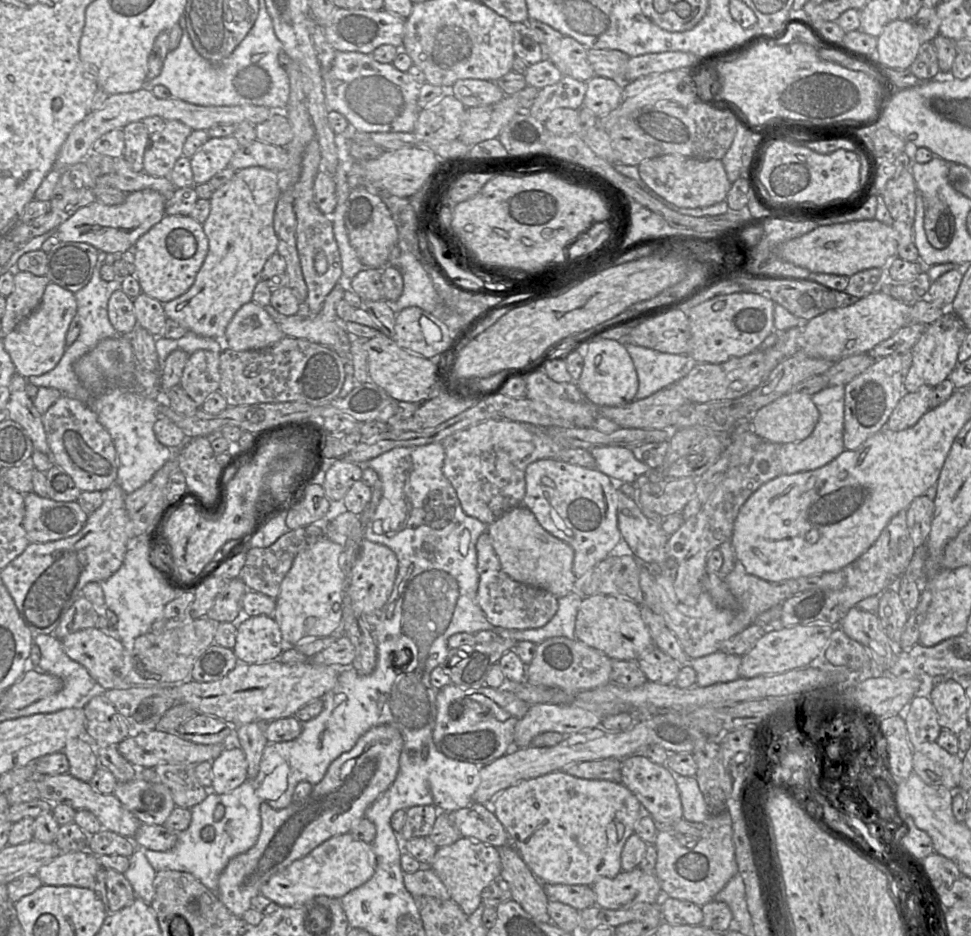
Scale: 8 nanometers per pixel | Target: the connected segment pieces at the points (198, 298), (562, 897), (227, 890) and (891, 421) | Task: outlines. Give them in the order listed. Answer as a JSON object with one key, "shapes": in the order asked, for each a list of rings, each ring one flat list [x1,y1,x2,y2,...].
{"shapes":[[[252,166,235,172,223,186,216,189,210,198,210,213,203,223,203,230,209,241,207,256,193,285,183,295,162,303,167,318,178,322,188,332,223,339,225,330,234,314,244,304,252,301,255,286,261,281,261,272,268,258,277,253,278,237,273,220,277,202,283,193,283,179,275,171]],[[544,884,549,900,558,901,578,911,596,905,596,894,589,885]],[[387,724,372,727,351,750,330,764,323,779,313,786,306,798,280,810,262,803,261,831,257,842,248,851,233,857,219,876,217,895,226,908,241,918,251,908,251,899,260,894,261,887,273,875,331,837,350,833,353,825,365,817,367,808,394,782,403,744,397,728]],[[923,385,915,392,905,393,893,409,885,427,892,431,901,431,915,425,930,409,932,392,933,387]]]}

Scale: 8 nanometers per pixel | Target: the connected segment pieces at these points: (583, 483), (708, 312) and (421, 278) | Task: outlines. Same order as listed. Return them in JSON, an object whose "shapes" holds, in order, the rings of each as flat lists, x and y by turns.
{"shapes":[[[540,459,529,464,525,471,526,491,522,505,536,517,539,524,556,538,566,542,574,551,573,572,577,579,588,573,610,554,627,548,621,541,618,528,615,491,616,482,596,468,584,468,557,459]],[[754,293,716,296,686,311,690,324,688,355,697,363,723,363,759,348,774,330,774,302]],[[403,252,400,258,400,272,403,277,403,291,395,302,389,302,397,314,404,308,416,306,432,314,443,323,454,312,438,296,432,280,419,261,409,252]]]}

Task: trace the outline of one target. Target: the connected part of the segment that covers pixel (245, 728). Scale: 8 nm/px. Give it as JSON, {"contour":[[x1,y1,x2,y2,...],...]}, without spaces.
{"contour":[[249,722,236,727,237,746,245,753,248,770,247,777,254,779,260,770,263,751,268,744,263,726,258,722]]}

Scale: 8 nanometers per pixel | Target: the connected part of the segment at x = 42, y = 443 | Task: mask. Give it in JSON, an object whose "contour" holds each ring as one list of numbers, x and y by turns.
{"contour":[[15,373,10,383,8,418,20,424,30,437,33,448,46,455,51,454,42,423,42,415,37,411,33,400,25,392,27,379]]}

